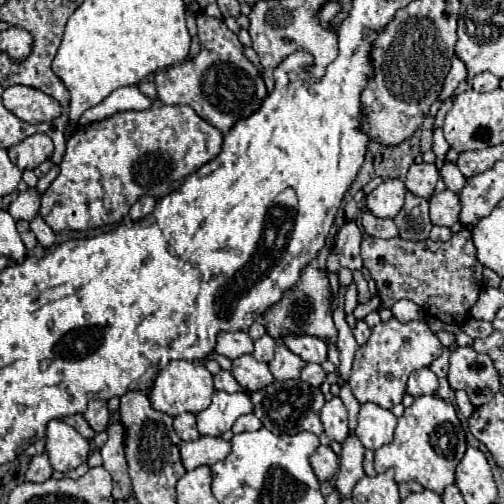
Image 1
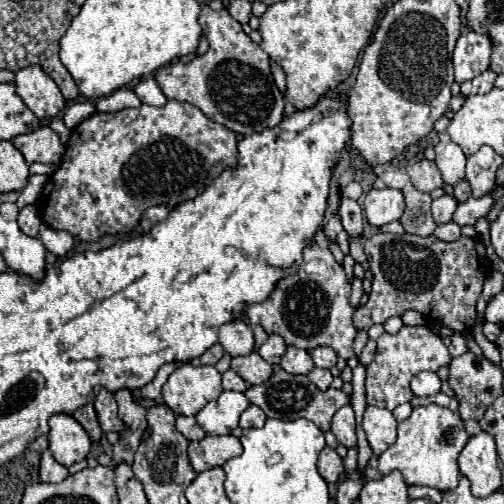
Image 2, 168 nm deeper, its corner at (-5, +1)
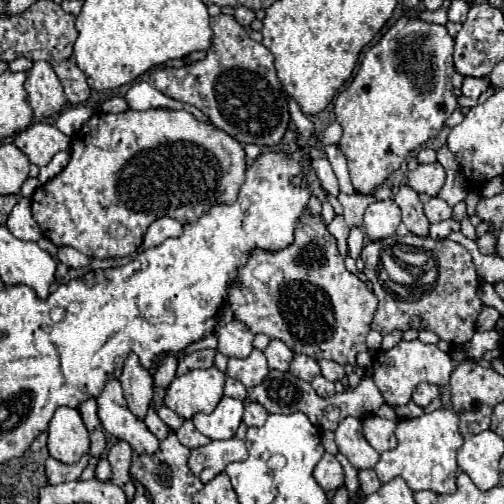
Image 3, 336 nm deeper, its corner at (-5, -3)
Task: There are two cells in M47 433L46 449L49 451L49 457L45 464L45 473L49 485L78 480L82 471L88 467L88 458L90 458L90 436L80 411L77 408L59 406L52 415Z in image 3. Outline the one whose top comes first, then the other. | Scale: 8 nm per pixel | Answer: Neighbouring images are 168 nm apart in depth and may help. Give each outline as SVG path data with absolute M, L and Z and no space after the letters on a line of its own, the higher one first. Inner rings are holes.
M59 406L47 428L49 457L74 464L83 454L89 453L90 436L77 408Z
M89 453L83 454L74 464L64 464L55 458L48 457L45 464L45 473L49 485L61 484L78 480L82 471L88 467Z

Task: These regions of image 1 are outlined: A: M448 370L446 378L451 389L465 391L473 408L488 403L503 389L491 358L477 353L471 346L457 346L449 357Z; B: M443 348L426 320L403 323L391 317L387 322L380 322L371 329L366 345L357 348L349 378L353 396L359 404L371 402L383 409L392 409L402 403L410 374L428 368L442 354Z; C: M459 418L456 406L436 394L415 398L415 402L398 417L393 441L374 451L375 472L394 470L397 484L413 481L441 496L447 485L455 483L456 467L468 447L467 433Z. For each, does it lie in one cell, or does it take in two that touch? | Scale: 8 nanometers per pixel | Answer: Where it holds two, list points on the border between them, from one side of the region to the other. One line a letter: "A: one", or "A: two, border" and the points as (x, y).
A: one
B: one
C: one

